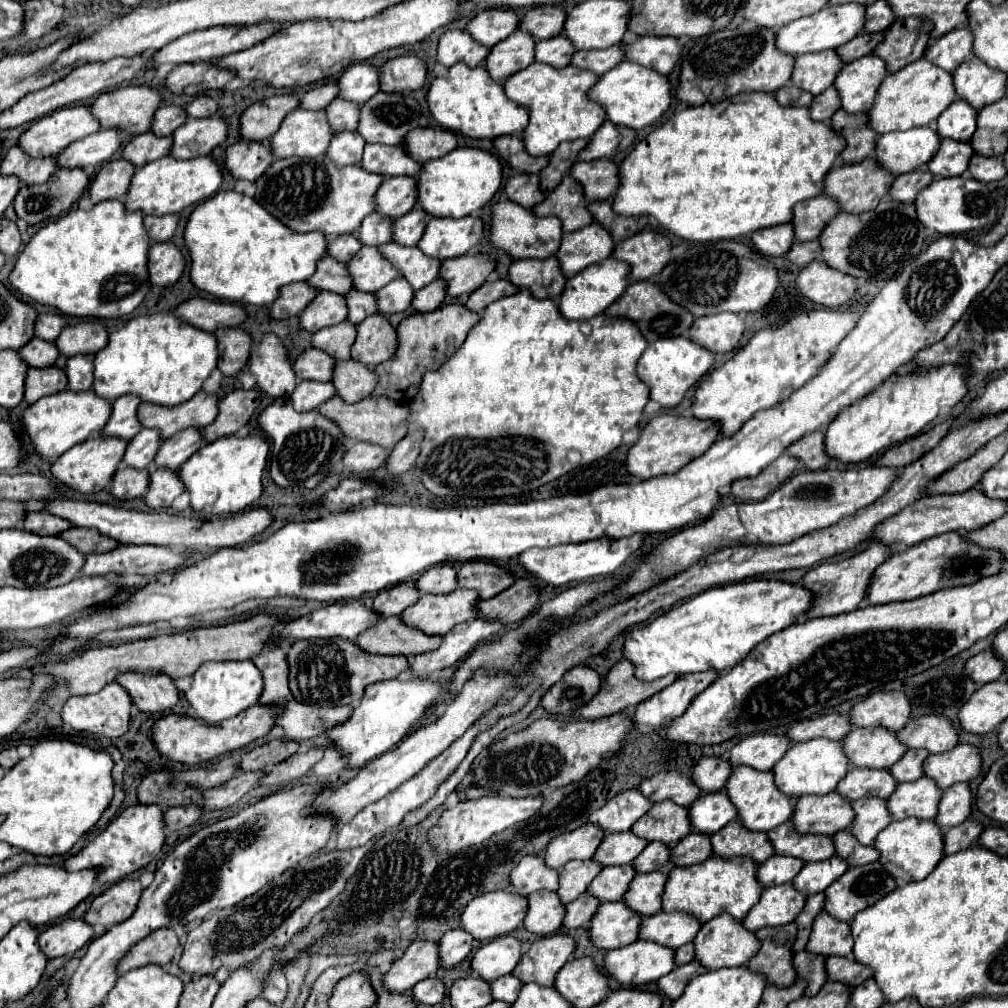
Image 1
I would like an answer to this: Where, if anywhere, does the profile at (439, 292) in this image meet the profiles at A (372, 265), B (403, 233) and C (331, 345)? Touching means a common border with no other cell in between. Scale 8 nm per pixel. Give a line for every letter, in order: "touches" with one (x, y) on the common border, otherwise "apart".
A: apart
B: apart
C: apart

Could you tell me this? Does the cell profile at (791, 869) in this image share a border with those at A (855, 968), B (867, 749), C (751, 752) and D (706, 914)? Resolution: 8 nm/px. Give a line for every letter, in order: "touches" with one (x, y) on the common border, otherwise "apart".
A: apart
B: apart
C: apart
D: touches (757, 878)

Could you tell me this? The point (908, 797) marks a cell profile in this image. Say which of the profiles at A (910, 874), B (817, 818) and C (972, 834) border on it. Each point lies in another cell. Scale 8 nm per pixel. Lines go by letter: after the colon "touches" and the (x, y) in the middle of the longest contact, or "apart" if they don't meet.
A: touches (915, 817)
B: apart
C: apart

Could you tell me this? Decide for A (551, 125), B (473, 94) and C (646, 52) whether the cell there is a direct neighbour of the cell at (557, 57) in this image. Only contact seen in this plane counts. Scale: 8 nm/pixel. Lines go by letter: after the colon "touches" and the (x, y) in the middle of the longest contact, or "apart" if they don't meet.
A: touches (551, 64)
B: apart
C: apart

